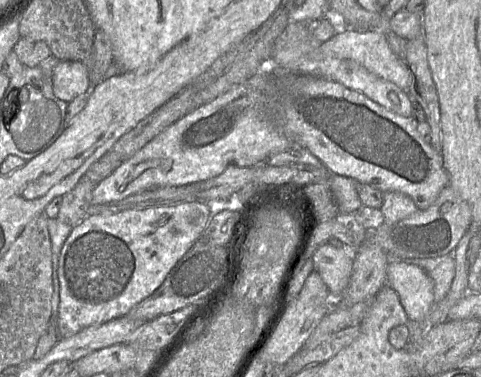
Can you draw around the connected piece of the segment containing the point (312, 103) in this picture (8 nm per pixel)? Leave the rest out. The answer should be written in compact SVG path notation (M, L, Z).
M295 74L285 85L285 96L279 109L278 123L283 133L297 147L308 149L331 174L352 178L356 183L371 185L382 192L408 195L417 208L427 209L449 184L441 152L423 140L414 118L403 117L371 100L362 92L336 81L310 74Z

